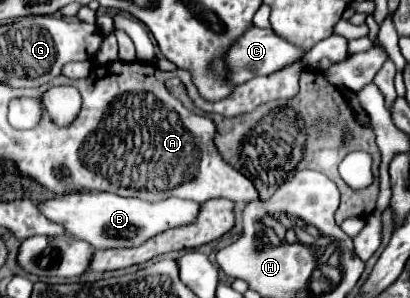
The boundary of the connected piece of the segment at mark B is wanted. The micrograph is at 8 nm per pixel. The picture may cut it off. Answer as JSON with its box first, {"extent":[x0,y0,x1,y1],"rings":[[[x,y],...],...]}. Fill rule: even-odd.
{"extent":[37,192,199,250],"rings":[[[77,192],[63,198],[51,198],[37,204],[39,212],[45,214],[51,222],[57,222],[65,232],[77,240],[89,242],[95,250],[105,248],[133,248],[149,240],[161,230],[183,226],[197,218],[199,204],[185,202],[181,198],[167,198],[161,202],[145,202],[139,198],[123,198],[111,192]]]}

